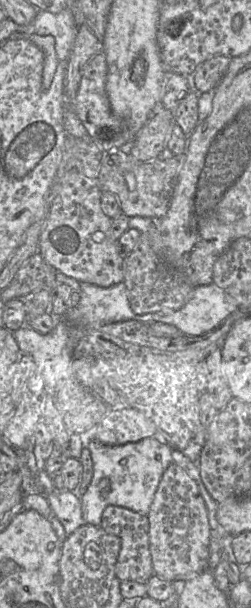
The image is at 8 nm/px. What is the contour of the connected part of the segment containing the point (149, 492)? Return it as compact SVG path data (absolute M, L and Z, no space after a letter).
M93 433L90 437L87 449L91 453L93 462L93 477L85 493L80 497L85 523L99 526L102 513L109 505L124 507L141 515L147 515L164 471L170 465L177 465L197 484L207 509L210 529L221 531L216 519L218 503L205 488L197 463L192 462L159 437L149 437L136 443L118 446L108 446L98 442L93 438Z

